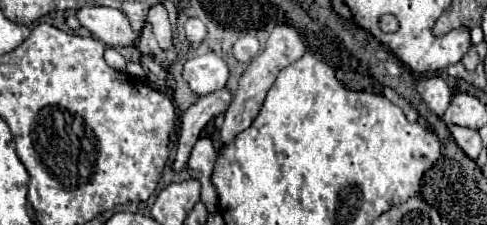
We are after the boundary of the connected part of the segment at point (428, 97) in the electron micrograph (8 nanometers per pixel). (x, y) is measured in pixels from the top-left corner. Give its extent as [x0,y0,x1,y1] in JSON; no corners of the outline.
[423,77,451,117]

